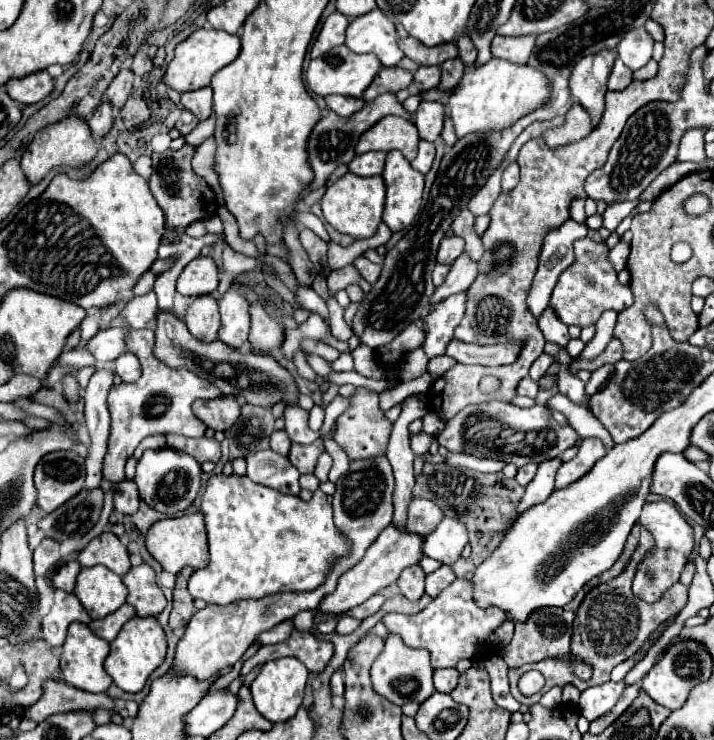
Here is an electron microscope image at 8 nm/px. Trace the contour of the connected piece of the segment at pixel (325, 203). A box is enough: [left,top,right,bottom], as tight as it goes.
[321,173,385,239]

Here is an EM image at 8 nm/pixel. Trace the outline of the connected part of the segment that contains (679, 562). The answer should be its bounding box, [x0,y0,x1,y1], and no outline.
[633,501,693,603]

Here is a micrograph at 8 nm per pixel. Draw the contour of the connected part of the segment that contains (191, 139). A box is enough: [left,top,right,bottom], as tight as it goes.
[185,115,215,147]

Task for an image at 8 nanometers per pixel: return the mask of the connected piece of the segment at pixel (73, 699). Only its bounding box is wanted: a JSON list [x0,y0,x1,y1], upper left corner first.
[25,681,115,721]

